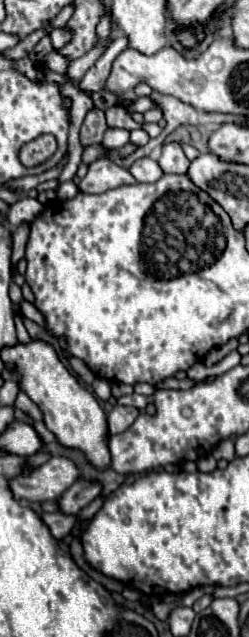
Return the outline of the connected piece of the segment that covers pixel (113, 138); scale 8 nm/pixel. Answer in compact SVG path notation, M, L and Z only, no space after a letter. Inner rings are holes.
M116 128L116 130L106 130L104 140L102 140L102 144L104 144L106 148L122 148L122 146L126 146L128 142L130 142L130 132L128 132L128 130L120 130L120 128Z

